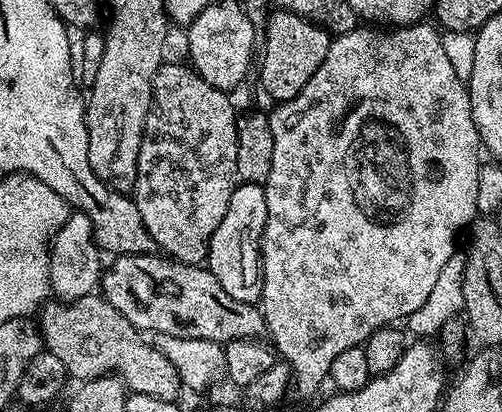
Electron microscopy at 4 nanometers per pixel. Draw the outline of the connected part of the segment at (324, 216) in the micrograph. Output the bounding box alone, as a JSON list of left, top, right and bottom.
[260,21,480,395]

